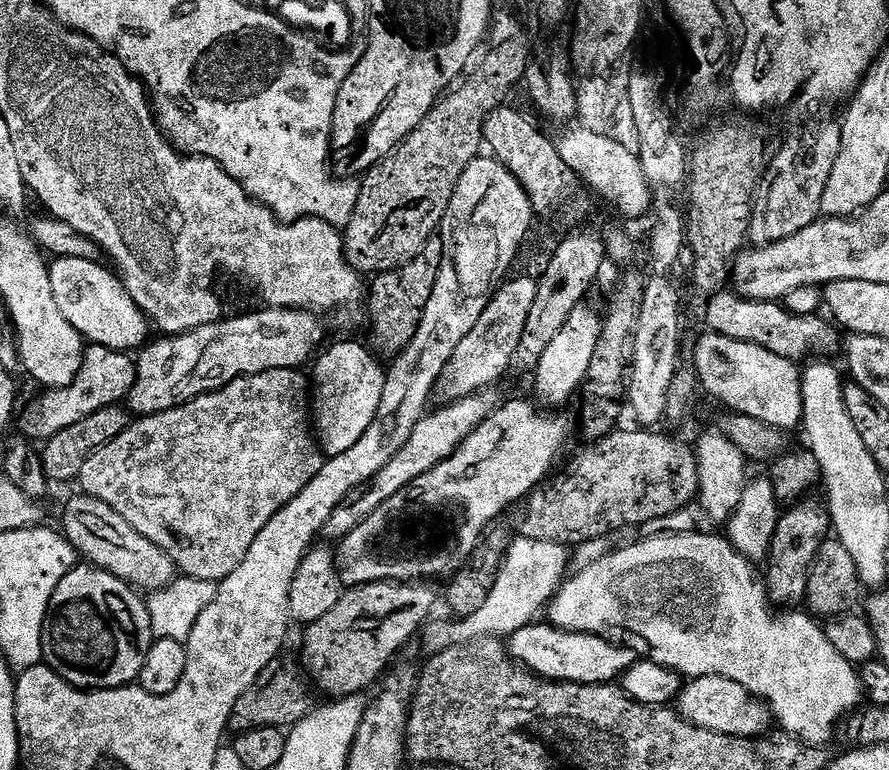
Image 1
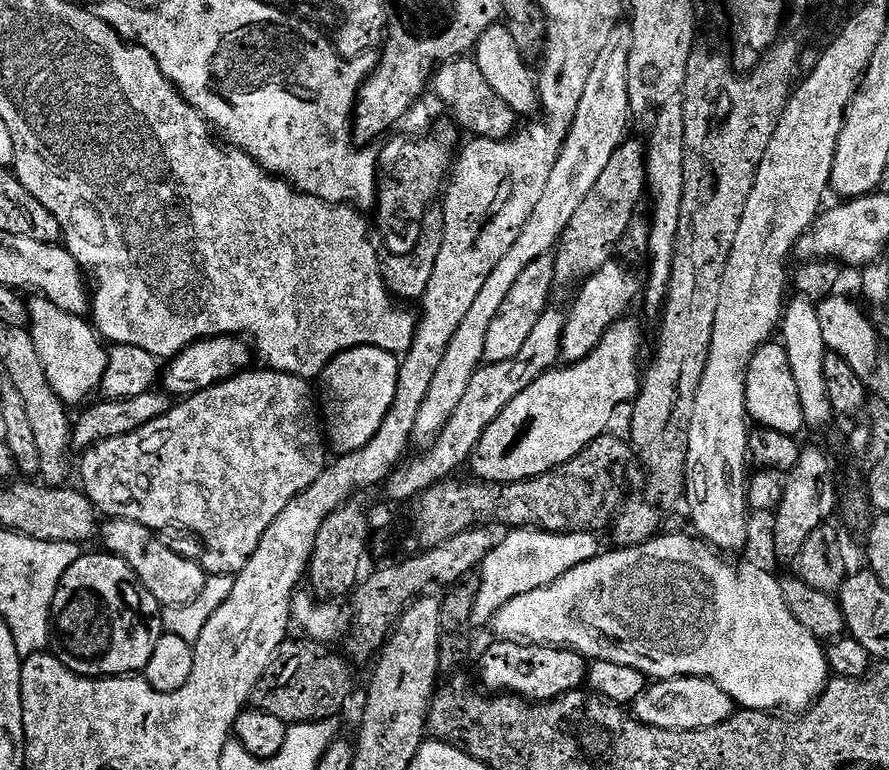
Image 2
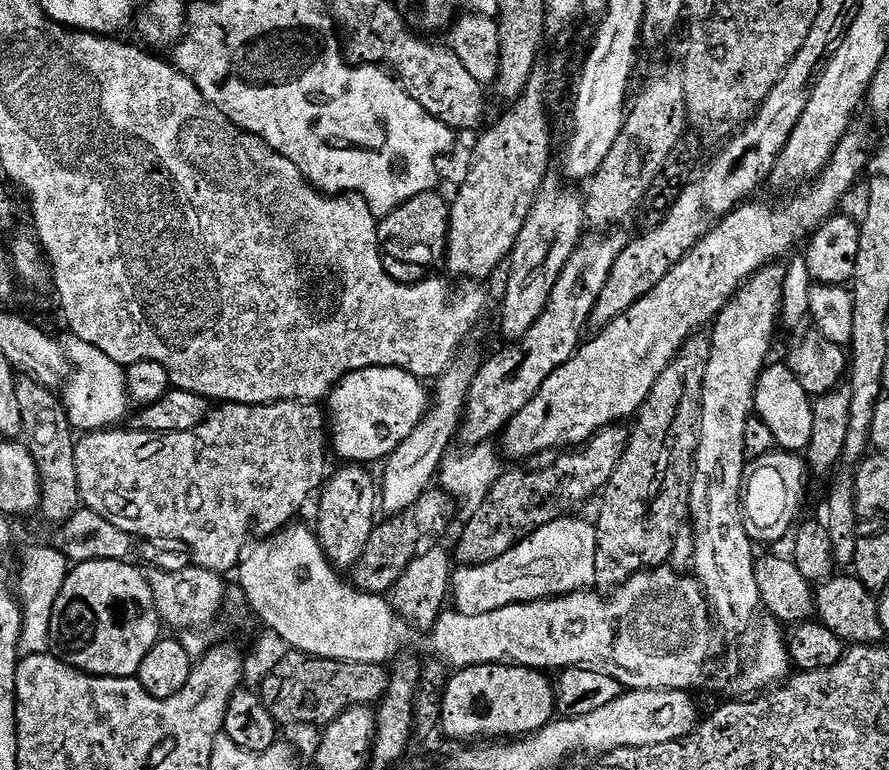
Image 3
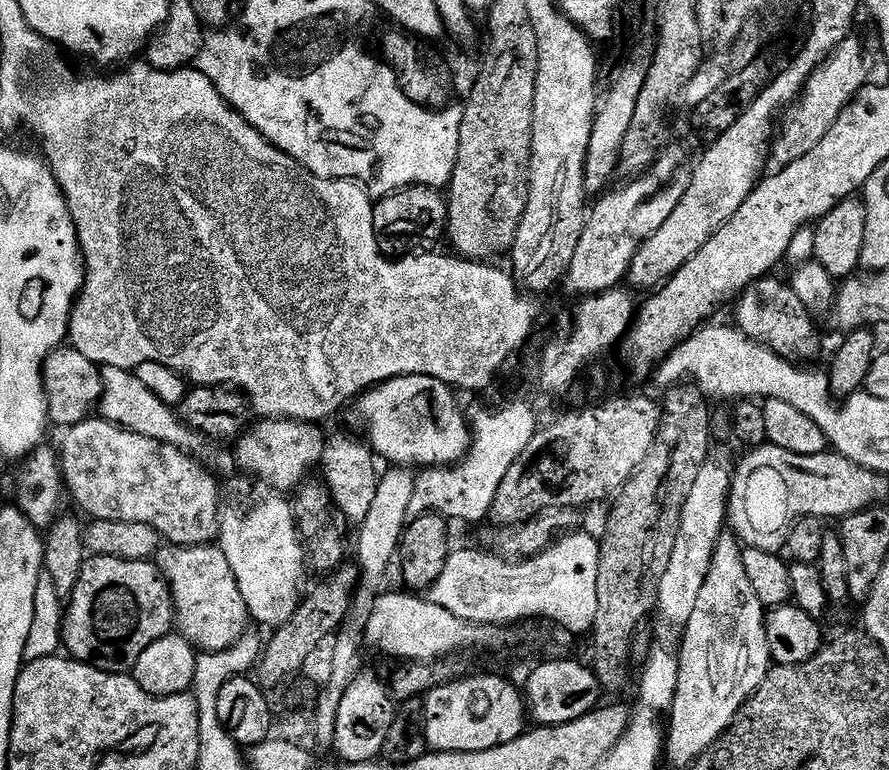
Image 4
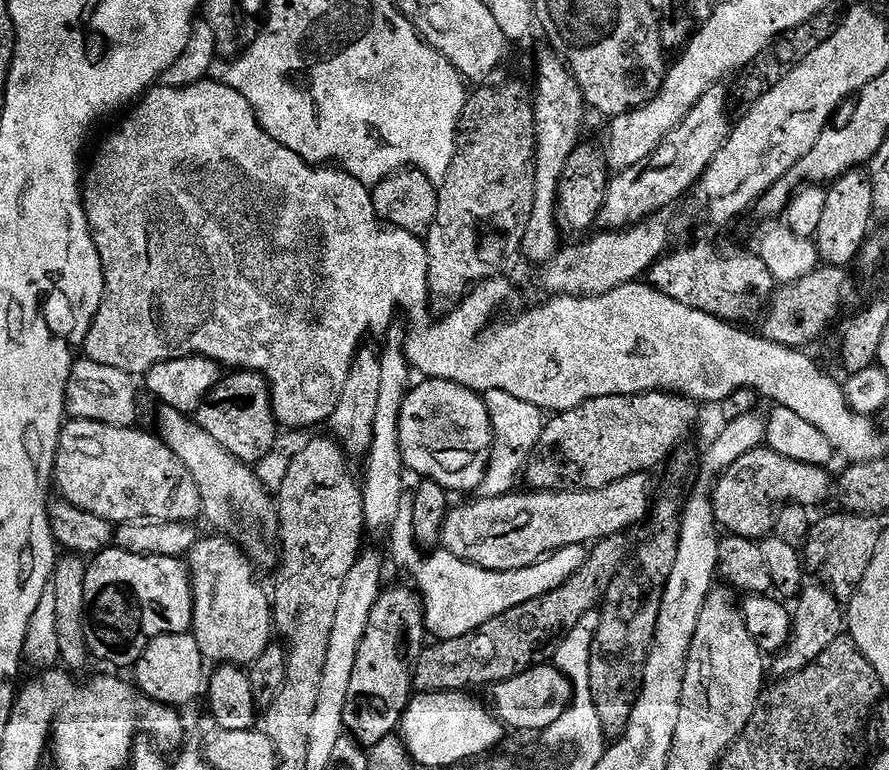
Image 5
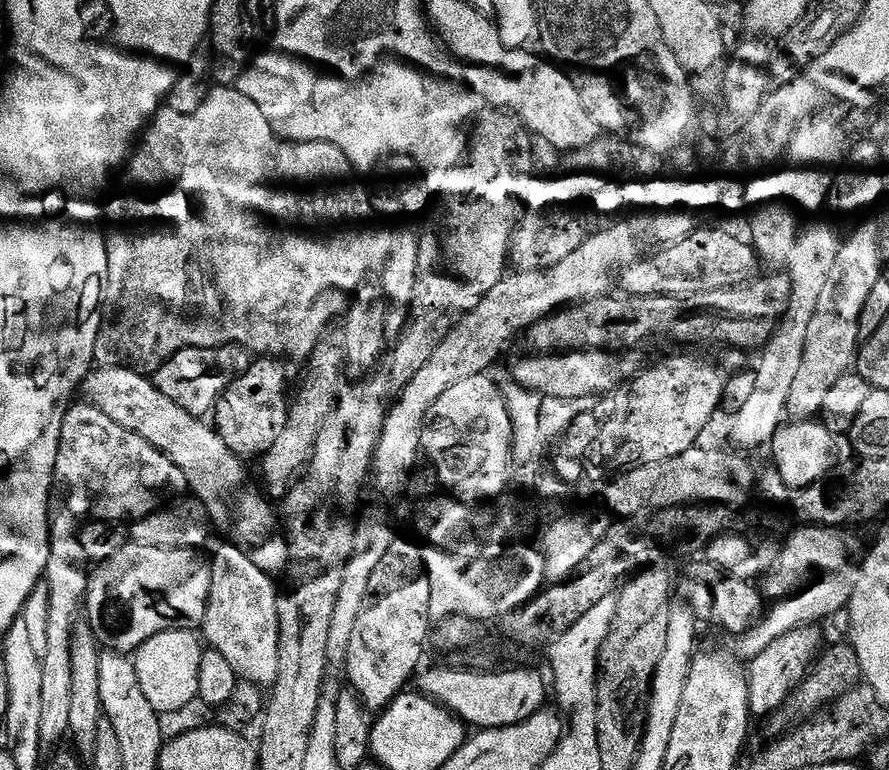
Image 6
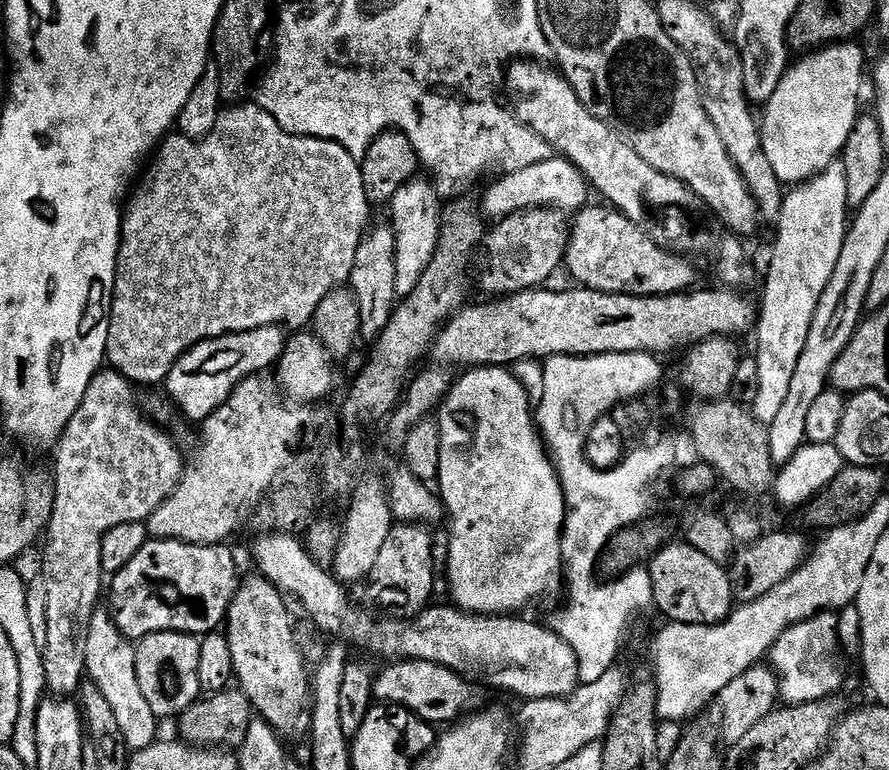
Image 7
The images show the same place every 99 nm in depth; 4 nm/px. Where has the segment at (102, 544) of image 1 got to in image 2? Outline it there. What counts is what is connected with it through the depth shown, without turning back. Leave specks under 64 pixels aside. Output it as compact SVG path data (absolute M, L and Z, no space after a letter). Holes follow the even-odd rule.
M112 518L109 524L99 529L99 539L104 539L103 547L111 555L120 556L132 567L134 575L140 579L140 584L165 609L182 607L194 602L207 585L208 576L199 563L179 556L172 548L167 548L159 540L157 533L150 528L143 528L132 520Z

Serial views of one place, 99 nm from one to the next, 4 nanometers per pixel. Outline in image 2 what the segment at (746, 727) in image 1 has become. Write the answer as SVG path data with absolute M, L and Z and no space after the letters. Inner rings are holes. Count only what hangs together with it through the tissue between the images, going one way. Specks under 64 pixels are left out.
M678 676L674 680L649 683L636 700L634 711L635 719L649 728L661 728L667 732L705 732L708 728L717 728L724 721L732 719L734 705L732 699L714 681L704 680L701 676Z

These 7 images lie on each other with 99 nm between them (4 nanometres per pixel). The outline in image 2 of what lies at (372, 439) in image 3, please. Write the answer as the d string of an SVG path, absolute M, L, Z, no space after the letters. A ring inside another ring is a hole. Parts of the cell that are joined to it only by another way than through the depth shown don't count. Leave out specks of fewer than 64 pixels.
M361 346L348 348L340 352L324 367L322 383L324 383L324 400L322 396L322 428L326 433L327 443L336 451L336 454L347 454L362 450L372 438L378 434L378 428L386 418L390 406L394 402L400 360L384 348L370 348Z

